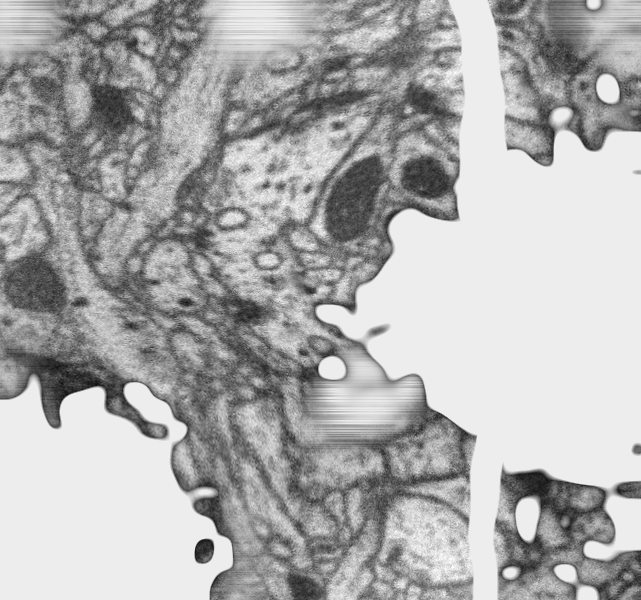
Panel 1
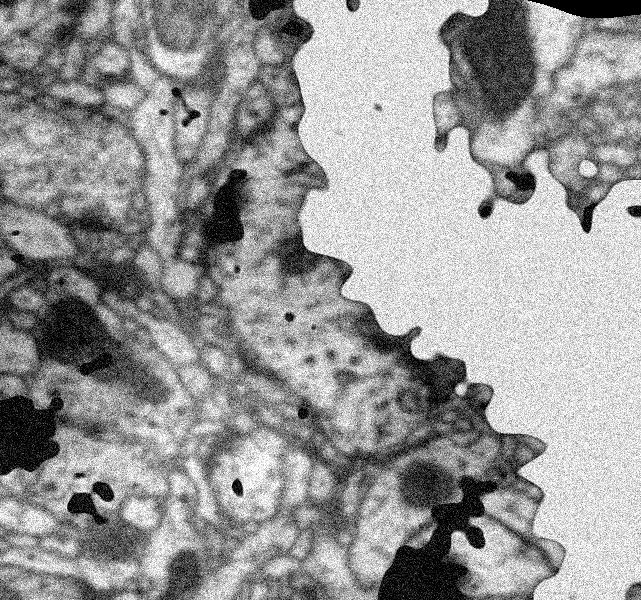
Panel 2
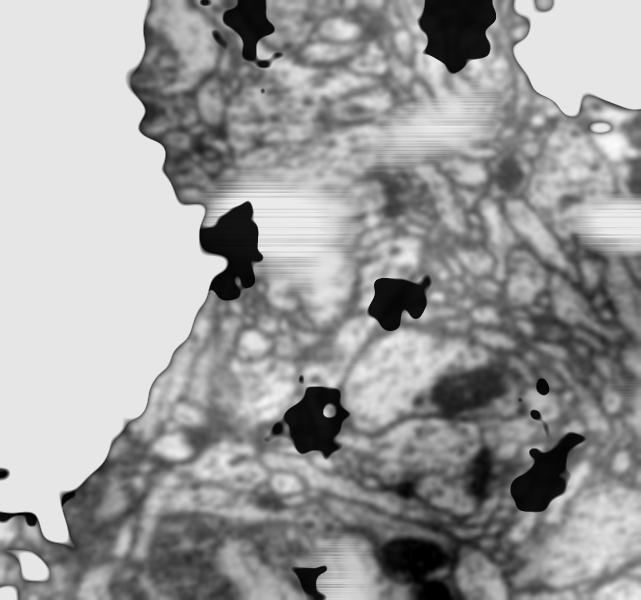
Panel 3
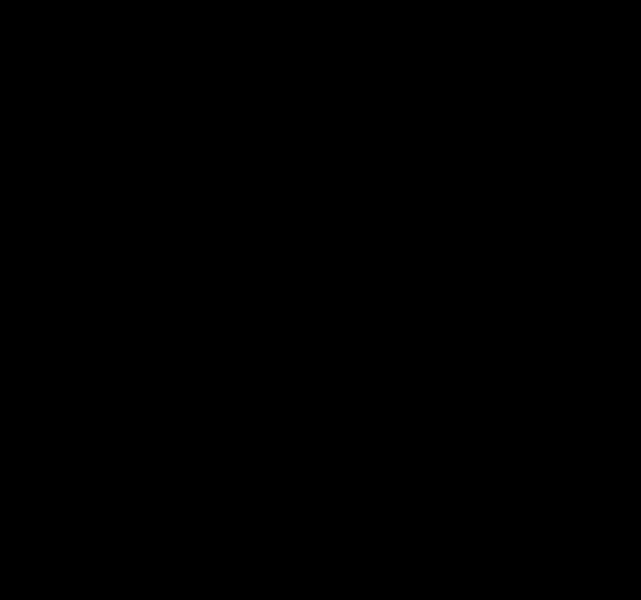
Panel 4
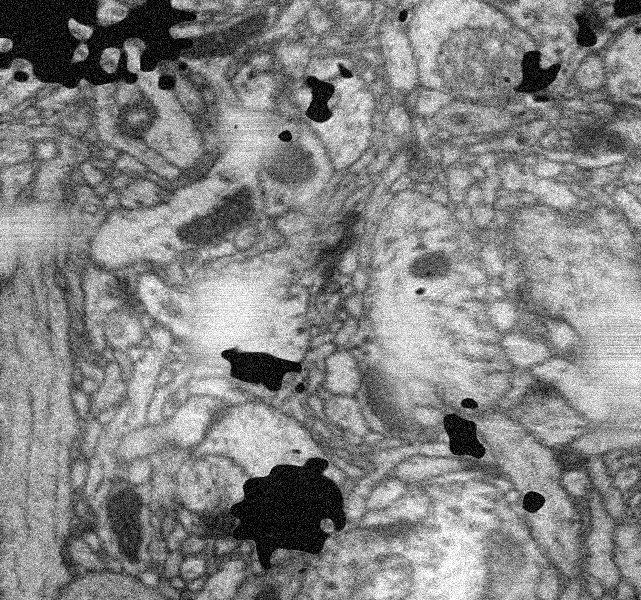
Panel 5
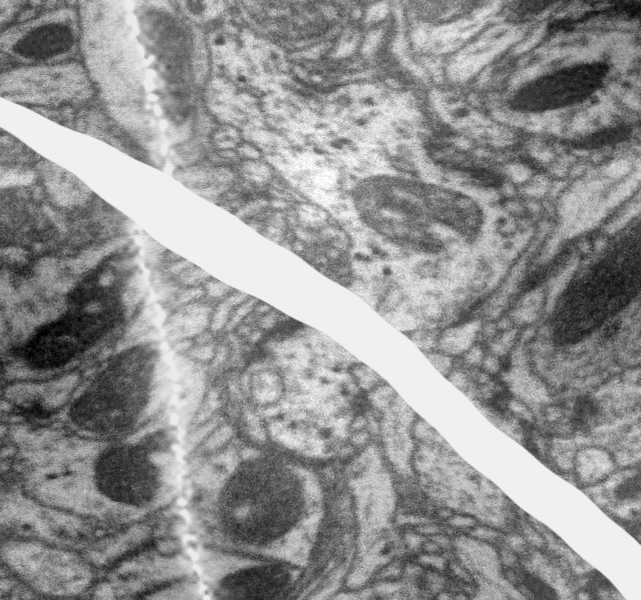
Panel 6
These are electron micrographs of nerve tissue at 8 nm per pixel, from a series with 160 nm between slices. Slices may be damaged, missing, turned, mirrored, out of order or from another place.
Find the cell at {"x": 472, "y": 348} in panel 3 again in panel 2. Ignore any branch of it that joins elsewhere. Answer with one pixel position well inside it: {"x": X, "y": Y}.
{"x": 470, "y": 555}

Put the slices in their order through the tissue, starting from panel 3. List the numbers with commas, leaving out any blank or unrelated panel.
3, 5, 1, 2, 6

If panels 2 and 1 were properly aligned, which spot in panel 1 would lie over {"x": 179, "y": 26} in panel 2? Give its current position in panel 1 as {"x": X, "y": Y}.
{"x": 193, "y": 14}

